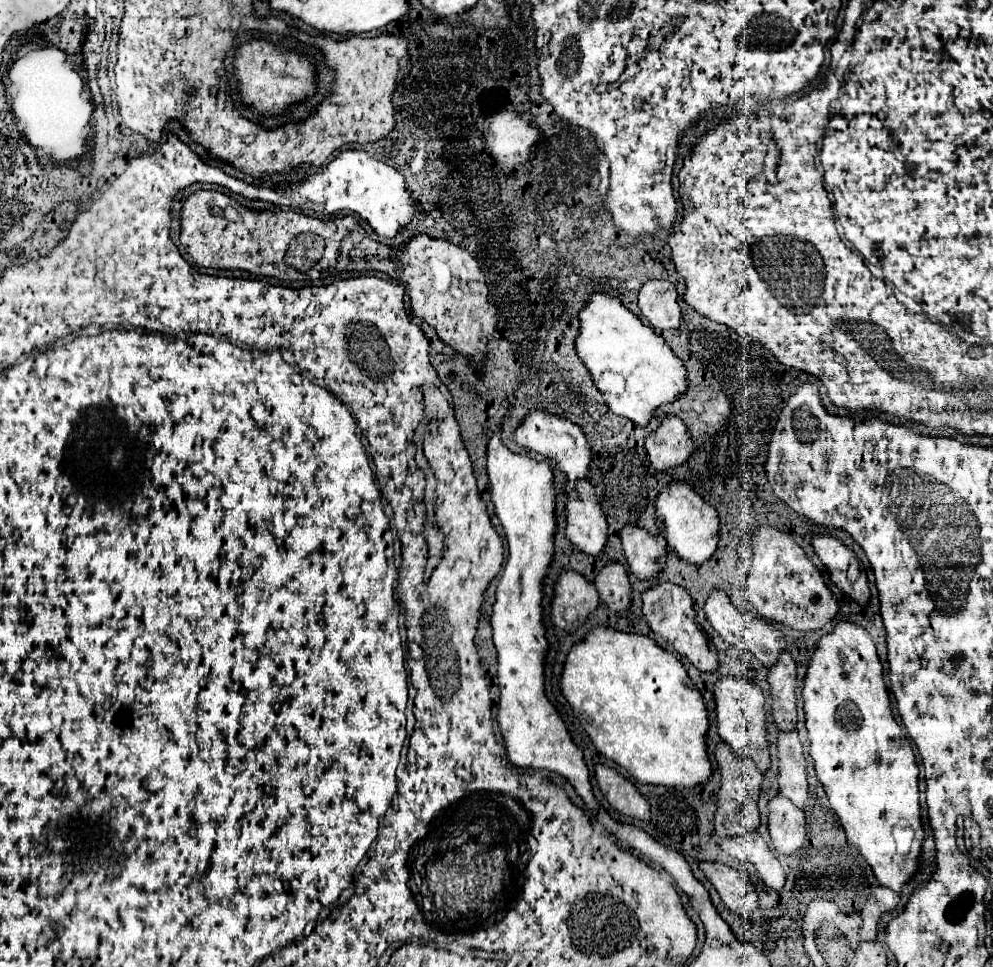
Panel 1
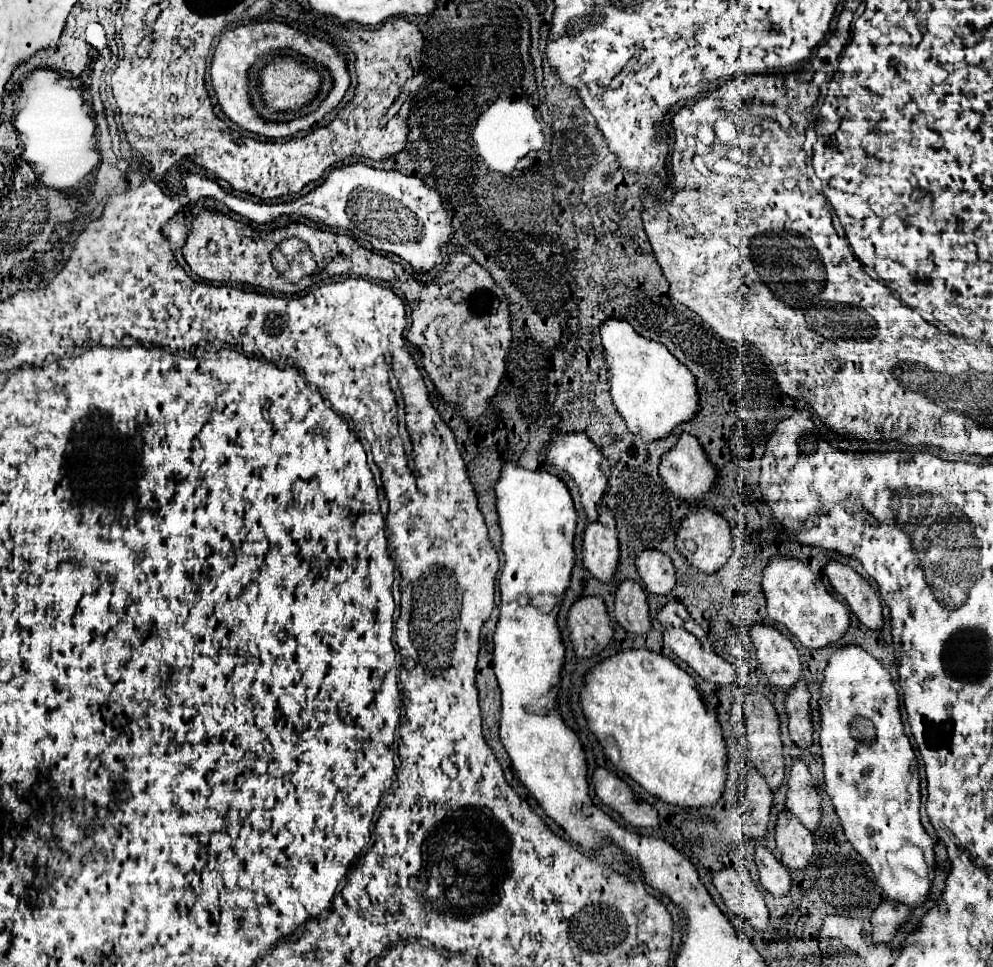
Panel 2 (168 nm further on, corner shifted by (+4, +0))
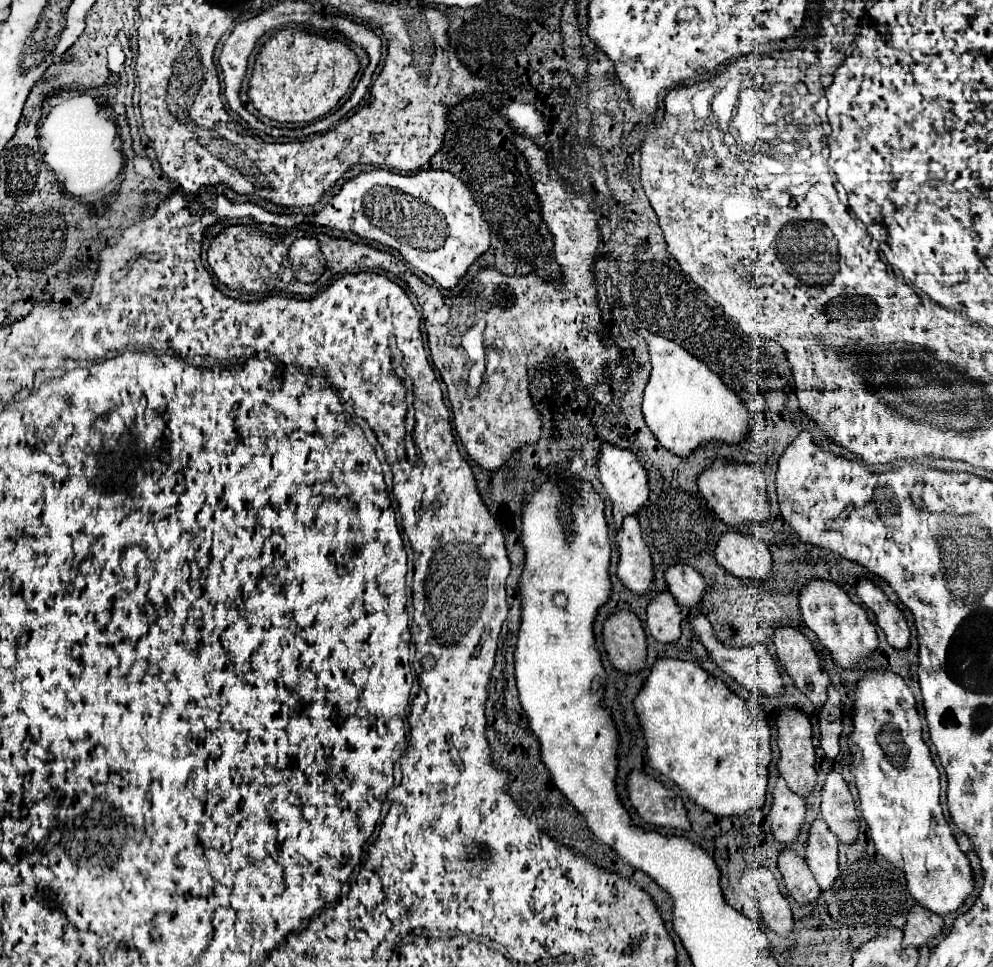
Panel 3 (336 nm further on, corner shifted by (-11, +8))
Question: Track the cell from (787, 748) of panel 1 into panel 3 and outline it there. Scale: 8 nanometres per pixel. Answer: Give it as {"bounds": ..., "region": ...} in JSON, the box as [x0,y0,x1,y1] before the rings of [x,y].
{"bounds":[820,771,860,843],"region":[[[830,771],[826,775],[824,787],[822,787],[822,805],[820,805],[822,819],[828,823],[830,831],[842,841],[842,843],[854,843],[860,829],[860,813],[856,811],[856,803],[852,793],[848,791],[848,785],[844,777],[836,771]]]}

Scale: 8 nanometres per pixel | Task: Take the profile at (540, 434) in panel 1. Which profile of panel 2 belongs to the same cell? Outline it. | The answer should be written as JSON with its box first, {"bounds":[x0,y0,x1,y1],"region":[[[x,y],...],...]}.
{"bounds":[545,433,609,521],"region":[[[553,433],[551,445],[545,451],[545,461],[549,465],[569,473],[575,479],[575,483],[581,491],[581,503],[585,507],[589,521],[597,521],[599,519],[599,505],[601,505],[601,499],[607,489],[607,481],[609,481],[609,461],[601,453],[601,449],[597,449],[585,433],[571,433],[571,435]]]}

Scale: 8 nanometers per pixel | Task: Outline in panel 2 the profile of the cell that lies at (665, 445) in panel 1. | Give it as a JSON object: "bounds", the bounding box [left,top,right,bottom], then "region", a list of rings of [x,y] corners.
{"bounds":[659,433,719,507],"region":[[[683,433],[679,437],[677,445],[661,459],[659,475],[663,477],[665,485],[673,491],[673,495],[683,499],[685,503],[689,503],[689,507],[701,507],[703,497],[713,491],[713,487],[717,483],[717,477],[719,477],[715,465],[711,461],[707,461],[705,451],[701,449],[699,441],[693,435],[687,435],[687,433]]]}

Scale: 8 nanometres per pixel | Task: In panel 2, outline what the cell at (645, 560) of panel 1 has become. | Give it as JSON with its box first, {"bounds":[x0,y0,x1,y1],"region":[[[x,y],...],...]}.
{"bounds":[637,551,677,595],"region":[[[643,551],[637,555],[637,571],[641,575],[643,587],[651,595],[667,595],[677,583],[675,567],[667,555],[661,551]]]}

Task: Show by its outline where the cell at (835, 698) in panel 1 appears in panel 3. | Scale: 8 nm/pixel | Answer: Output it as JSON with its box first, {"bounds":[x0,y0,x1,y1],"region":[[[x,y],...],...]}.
{"bounds":[848,669,972,915],"region":[[[866,669],[856,681],[852,711],[852,731],[848,733],[848,747],[854,757],[854,777],[860,795],[860,811],[868,825],[868,833],[876,851],[904,871],[908,891],[922,907],[944,915],[956,911],[972,891],[972,869],[966,855],[960,851],[940,807],[940,773],[934,765],[932,753],[922,739],[922,723],[916,709],[916,699],[906,681],[888,669]]]}

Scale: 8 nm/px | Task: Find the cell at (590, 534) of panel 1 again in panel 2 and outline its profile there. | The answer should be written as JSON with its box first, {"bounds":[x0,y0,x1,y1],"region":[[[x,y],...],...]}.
{"bounds":[583,505,619,583],"region":[[[601,505],[599,521],[589,523],[583,541],[583,563],[595,579],[611,583],[619,561],[619,541],[613,513]]]}

